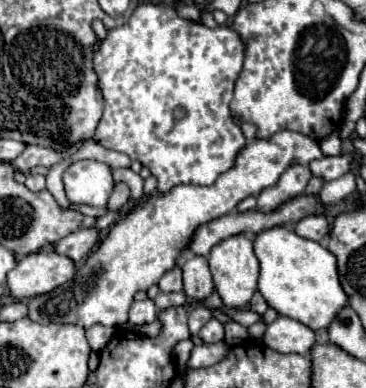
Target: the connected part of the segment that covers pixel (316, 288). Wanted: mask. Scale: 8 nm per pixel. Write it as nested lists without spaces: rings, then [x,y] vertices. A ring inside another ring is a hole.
[[[272,227],[254,237],[254,253],[260,259],[258,291],[280,315],[320,331],[332,323],[340,307],[348,305],[348,297],[338,281],[336,257],[320,243],[304,239],[288,227]]]

